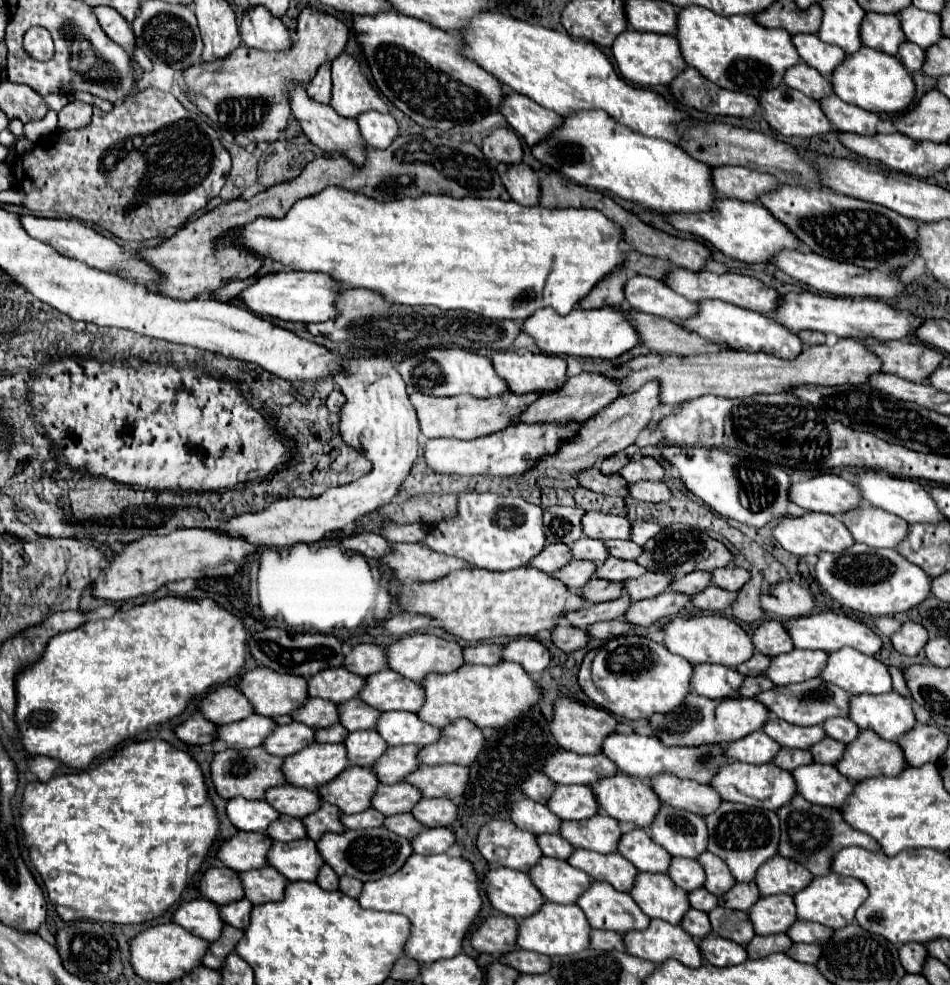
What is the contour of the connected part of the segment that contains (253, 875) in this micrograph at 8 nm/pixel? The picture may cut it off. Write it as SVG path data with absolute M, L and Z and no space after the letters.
M272 867L244 871L238 877L244 889L244 897L252 905L262 905L264 901L278 901L280 893L284 893L284 885L288 883Z

